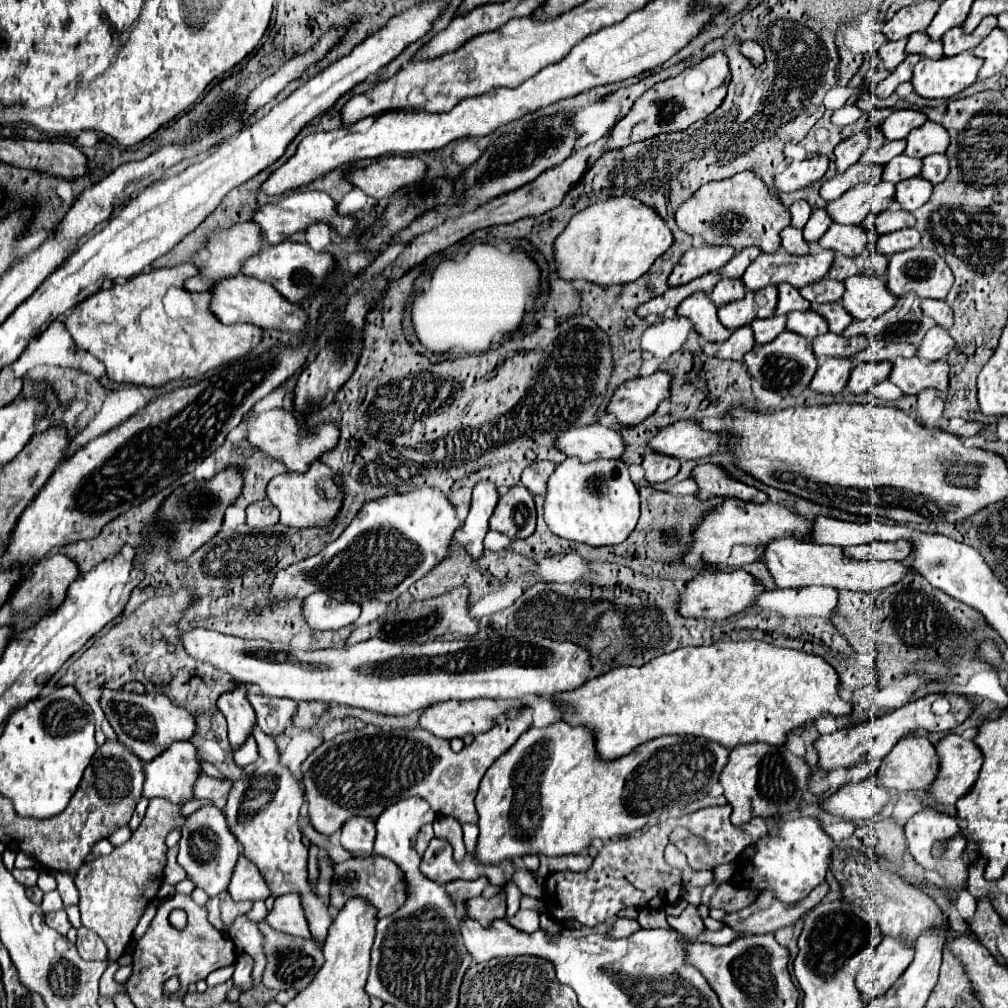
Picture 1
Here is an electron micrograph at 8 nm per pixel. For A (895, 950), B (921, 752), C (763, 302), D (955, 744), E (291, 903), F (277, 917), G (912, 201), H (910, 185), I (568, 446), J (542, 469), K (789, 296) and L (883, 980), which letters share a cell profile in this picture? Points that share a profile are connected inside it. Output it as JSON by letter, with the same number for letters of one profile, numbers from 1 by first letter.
{"A":1,"B":2,"C":3,"D":4,"E":5,"F":5,"G":6,"H":6,"I":7,"J":8,"K":9,"L":1}

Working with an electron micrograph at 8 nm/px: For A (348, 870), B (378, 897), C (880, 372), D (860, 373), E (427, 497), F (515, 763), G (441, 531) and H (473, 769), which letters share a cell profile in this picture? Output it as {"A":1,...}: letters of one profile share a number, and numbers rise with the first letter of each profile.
{"A":1,"B":1,"C":2,"D":2,"E":3,"F":4,"G":3,"H":5}

